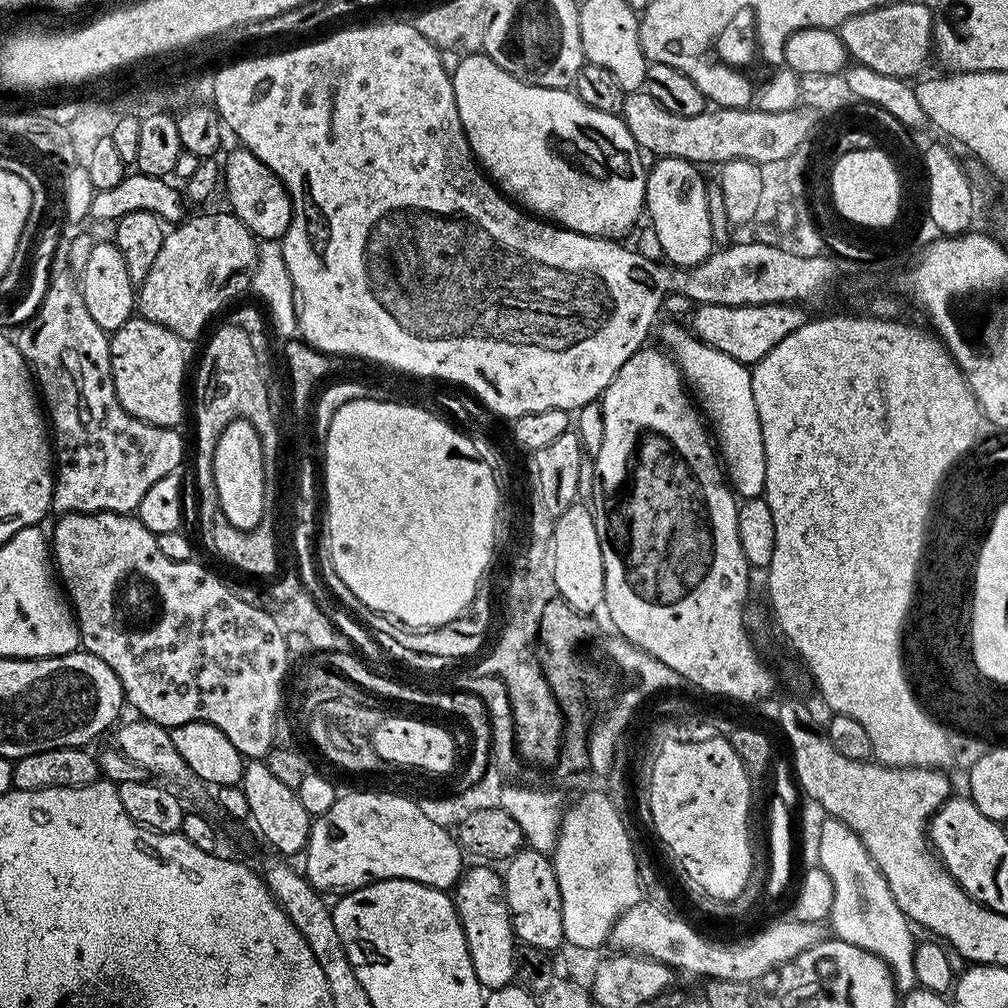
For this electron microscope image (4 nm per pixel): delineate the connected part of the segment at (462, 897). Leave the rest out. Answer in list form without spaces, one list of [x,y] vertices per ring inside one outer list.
[[[480,862],[477,865],[477,868],[469,867],[461,875],[454,889],[456,912],[466,934],[470,962],[474,966],[474,974],[480,987],[485,990],[504,988],[513,983],[518,947],[516,934],[512,931],[512,916],[508,912],[508,903],[504,897],[504,877],[487,863]]]

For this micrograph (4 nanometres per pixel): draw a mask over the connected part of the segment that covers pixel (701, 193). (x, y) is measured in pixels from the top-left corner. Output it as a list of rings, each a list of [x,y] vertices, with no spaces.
[[[659,157],[656,164],[647,169],[646,194],[644,207],[646,220],[652,223],[656,244],[663,259],[678,268],[693,268],[702,263],[714,247],[711,240],[710,217],[707,214],[707,190],[709,185],[699,167],[682,158]]]

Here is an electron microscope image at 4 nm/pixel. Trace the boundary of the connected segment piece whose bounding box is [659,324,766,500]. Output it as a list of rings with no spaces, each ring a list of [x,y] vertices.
[[[680,324],[666,325],[660,332],[660,340],[659,343],[678,365],[699,411],[706,417],[714,433],[726,469],[726,479],[733,493],[744,500],[763,497],[766,486],[766,446],[762,446],[762,422],[758,422],[758,410],[754,406],[749,365],[739,364],[730,358],[730,354],[714,350],[714,346],[692,335],[685,325],[684,328]]]

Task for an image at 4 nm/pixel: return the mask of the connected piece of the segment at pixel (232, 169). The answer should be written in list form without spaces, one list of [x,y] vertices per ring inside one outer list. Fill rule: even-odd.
[[[236,146],[236,149],[222,160],[222,192],[228,195],[227,207],[250,230],[257,241],[283,241],[292,221],[292,199],[286,186],[250,149]]]

